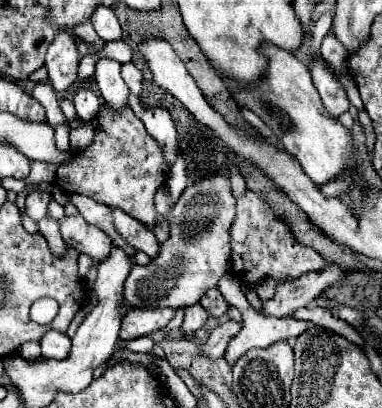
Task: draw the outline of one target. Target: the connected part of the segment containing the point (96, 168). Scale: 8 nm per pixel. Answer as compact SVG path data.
M105 105L93 145L81 153L75 153L75 157L57 171L55 181L63 191L87 195L99 203L117 207L151 229L157 215L153 197L155 191L165 183L167 173L169 165L163 159L161 147L147 133L145 125L135 117L135 113L131 109L115 113Z

